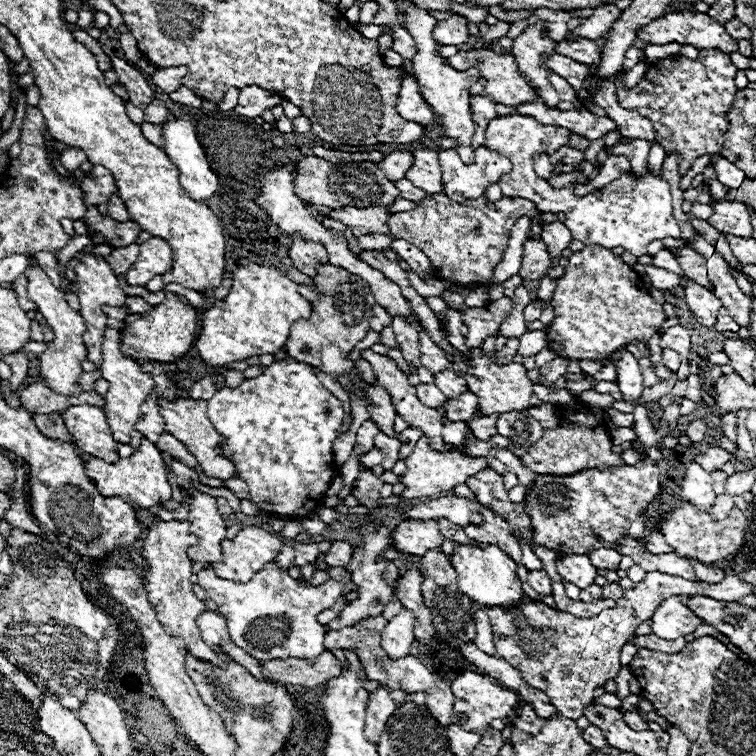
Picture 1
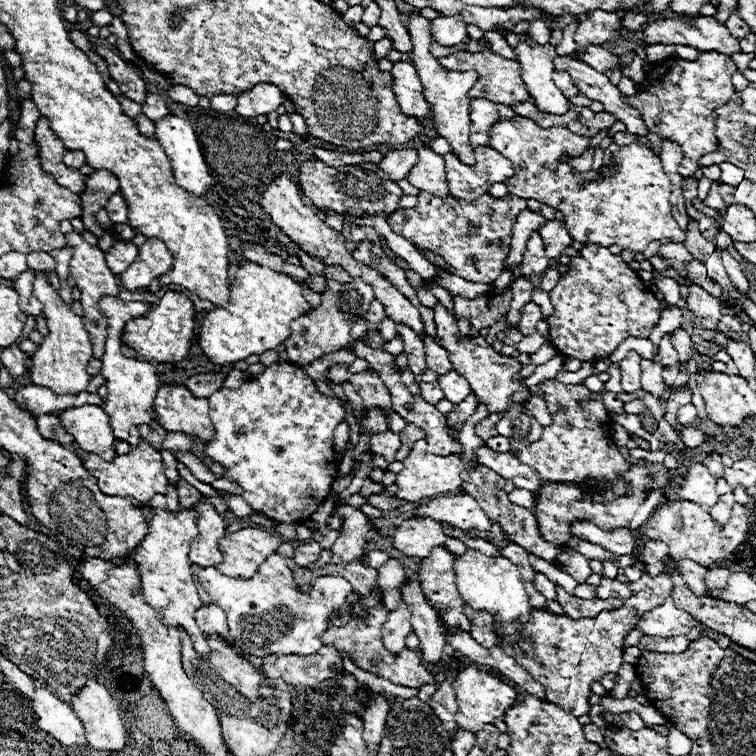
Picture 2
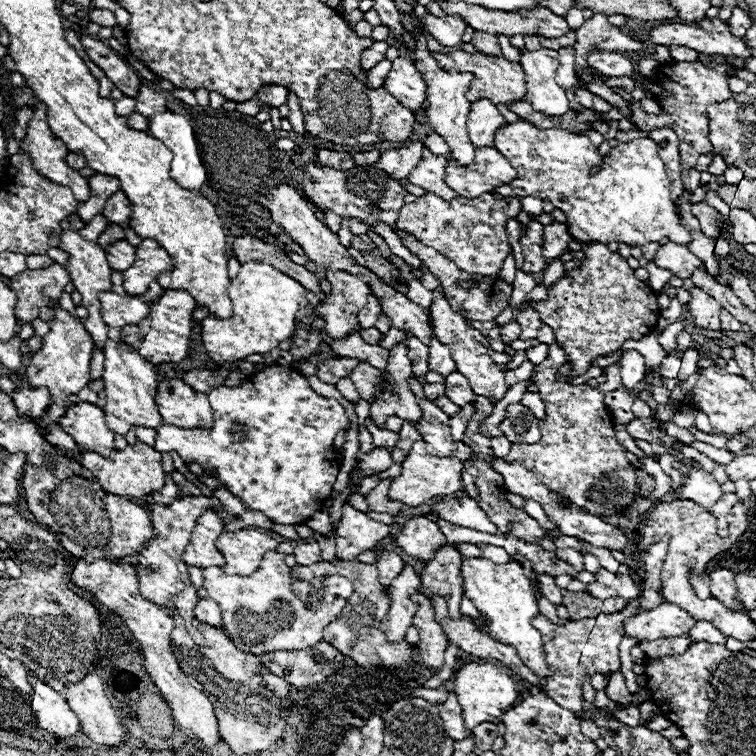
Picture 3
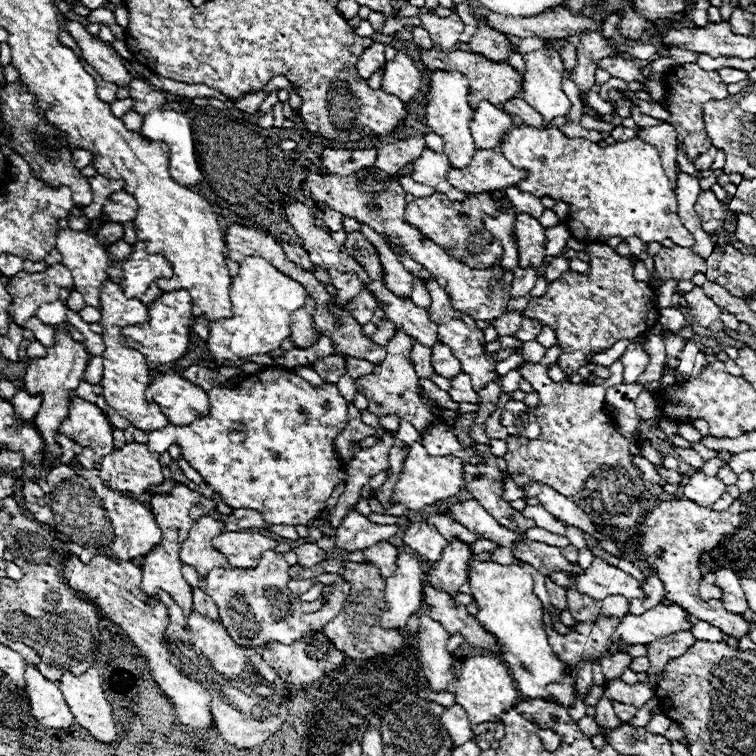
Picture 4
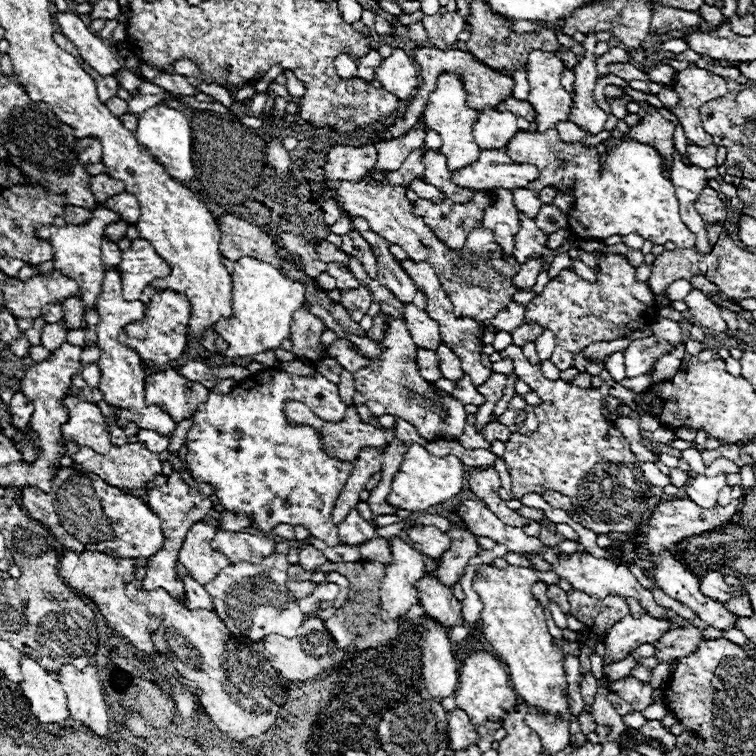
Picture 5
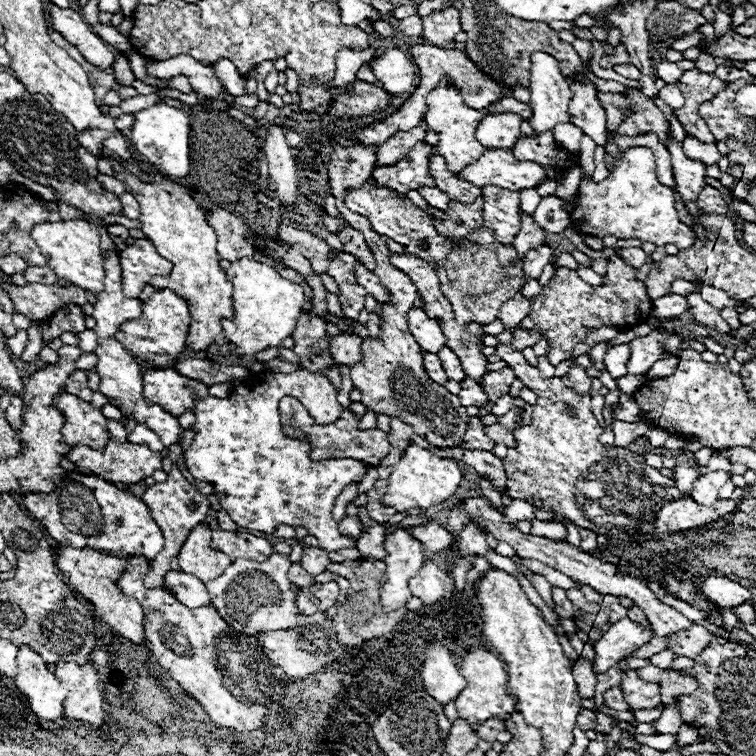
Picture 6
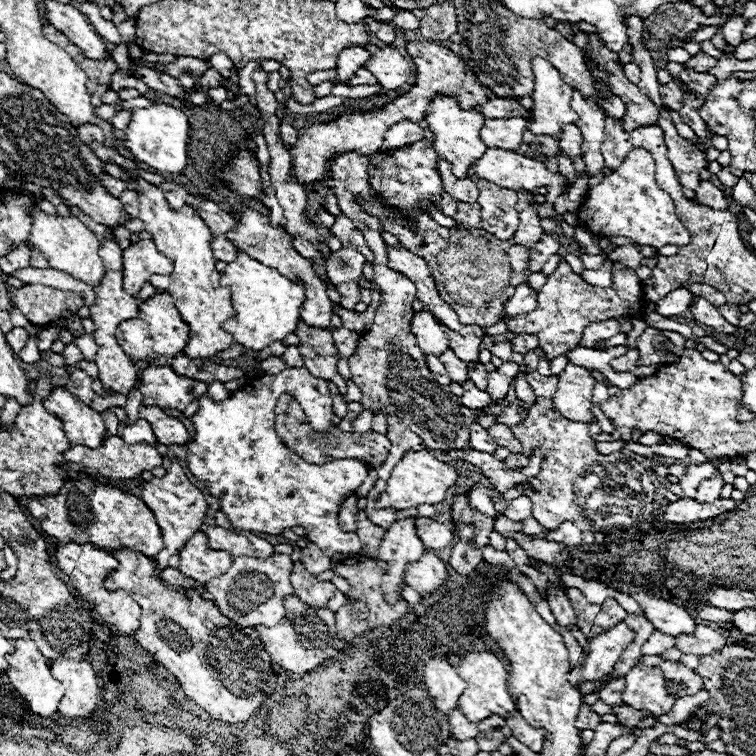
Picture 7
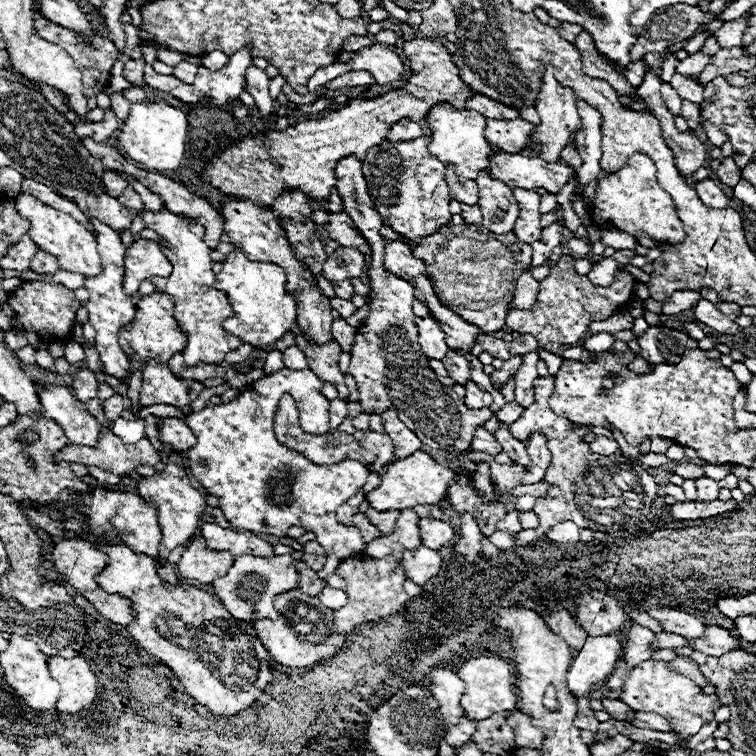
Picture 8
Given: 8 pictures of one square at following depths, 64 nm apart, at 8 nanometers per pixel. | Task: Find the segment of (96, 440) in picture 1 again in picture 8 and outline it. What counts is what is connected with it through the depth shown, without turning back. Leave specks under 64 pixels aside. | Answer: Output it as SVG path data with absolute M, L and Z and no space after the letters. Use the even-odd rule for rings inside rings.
M38 384L38 400L42 404L42 412L46 418L60 424L70 444L96 444L96 436L100 434L100 424L90 416L64 386L54 384Z

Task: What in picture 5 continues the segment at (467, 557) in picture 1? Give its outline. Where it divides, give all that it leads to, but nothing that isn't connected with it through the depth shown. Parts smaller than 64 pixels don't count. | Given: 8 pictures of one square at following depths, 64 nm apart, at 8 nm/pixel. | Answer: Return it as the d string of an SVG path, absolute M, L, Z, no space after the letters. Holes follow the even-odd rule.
M482 566L480 572L474 578L474 590L478 592L484 608L480 614L480 630L484 638L492 644L496 650L496 656L508 666L510 674L510 684L518 698L530 706L530 712L526 714L526 724L538 732L542 738L542 748L546 754L556 754L564 750L570 744L570 712L568 712L568 682L566 682L566 672L564 672L564 656L558 646L554 646L554 636L548 632L546 620L544 620L544 610L538 604L536 598L532 598L532 584L544 580L544 582L558 582L558 576L554 572L538 572L530 568L518 568L518 566L508 566L506 570L500 570L496 566Z

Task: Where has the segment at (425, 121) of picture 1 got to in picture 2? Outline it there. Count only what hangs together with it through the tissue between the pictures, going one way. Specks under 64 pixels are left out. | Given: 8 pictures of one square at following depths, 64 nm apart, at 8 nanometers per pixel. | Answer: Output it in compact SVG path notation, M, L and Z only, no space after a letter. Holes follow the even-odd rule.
M394 62L394 68L390 70L392 74L392 90L394 96L400 104L400 108L404 108L404 112L408 112L410 116L426 118L430 114L428 102L424 98L424 86L414 70L414 66L410 62Z

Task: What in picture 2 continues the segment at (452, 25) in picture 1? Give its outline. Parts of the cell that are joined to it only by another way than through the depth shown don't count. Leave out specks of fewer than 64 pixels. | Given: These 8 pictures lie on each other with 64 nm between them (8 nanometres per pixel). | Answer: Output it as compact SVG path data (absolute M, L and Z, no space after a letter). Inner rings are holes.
M440 16L430 20L430 34L442 46L456 46L468 38L466 24L460 16Z

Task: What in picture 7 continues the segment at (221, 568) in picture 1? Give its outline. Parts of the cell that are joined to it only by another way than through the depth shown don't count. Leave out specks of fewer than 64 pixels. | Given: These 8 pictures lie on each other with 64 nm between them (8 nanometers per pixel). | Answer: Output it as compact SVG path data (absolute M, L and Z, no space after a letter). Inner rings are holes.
M202 526L208 548L212 550L226 550L234 558L236 556L254 556L254 558L268 558L274 554L272 544L268 544L264 538L254 536L246 530L224 530L220 526Z

